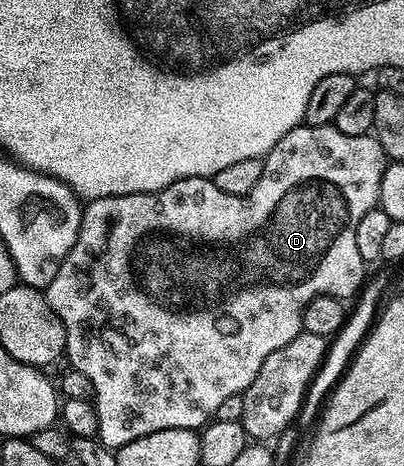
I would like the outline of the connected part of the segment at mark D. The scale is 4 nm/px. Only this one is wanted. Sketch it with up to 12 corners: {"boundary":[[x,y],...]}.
{"boundary":[[387,165],[89,199],[44,293],[97,441],[201,431],[353,299]]}

